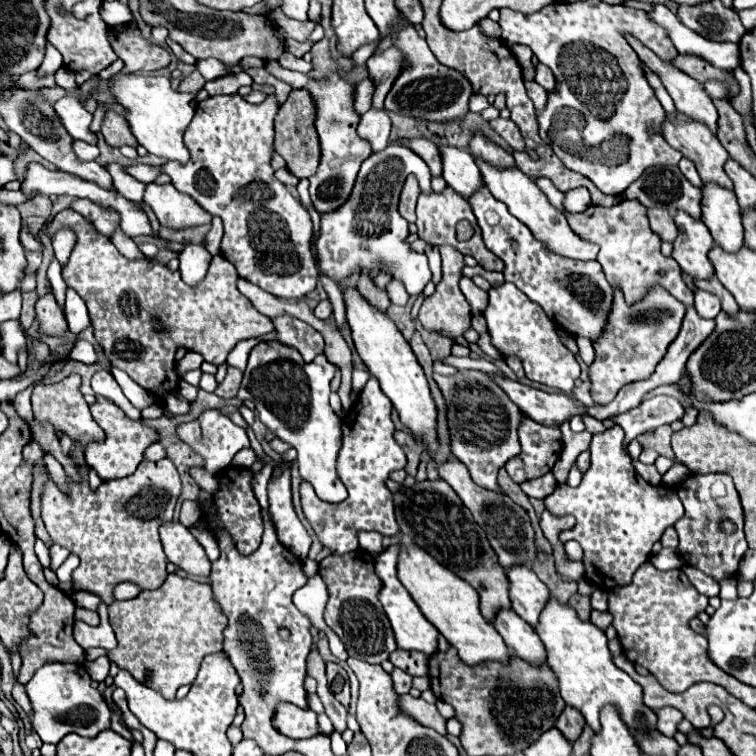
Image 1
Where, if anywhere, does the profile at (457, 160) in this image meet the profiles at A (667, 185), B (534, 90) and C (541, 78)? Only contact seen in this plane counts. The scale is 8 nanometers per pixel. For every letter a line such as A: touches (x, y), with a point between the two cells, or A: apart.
A: apart
B: apart
C: apart

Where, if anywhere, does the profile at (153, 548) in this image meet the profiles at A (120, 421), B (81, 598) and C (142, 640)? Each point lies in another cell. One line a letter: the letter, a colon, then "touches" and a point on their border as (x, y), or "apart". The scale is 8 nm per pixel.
A: touches (125, 476)
B: touches (93, 592)
C: touches (157, 587)

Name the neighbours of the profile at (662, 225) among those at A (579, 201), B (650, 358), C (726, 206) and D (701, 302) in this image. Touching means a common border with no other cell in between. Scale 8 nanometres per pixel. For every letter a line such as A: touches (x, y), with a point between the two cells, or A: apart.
A: apart
B: apart
C: apart
D: apart

